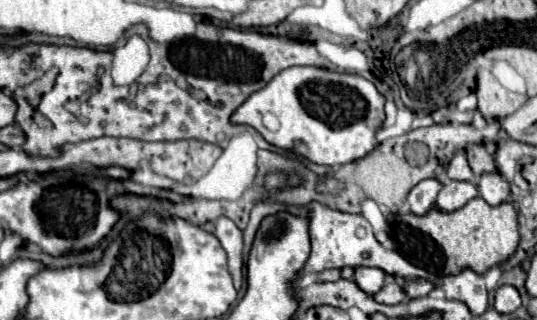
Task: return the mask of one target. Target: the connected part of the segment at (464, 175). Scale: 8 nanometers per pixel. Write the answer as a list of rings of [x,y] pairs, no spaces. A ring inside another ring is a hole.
[[[458,151],[458,153],[452,157],[452,161],[450,161],[450,165],[448,165],[448,177],[450,177],[450,179],[456,179],[456,181],[464,179],[466,183],[476,183],[476,175],[470,171],[464,151]]]

